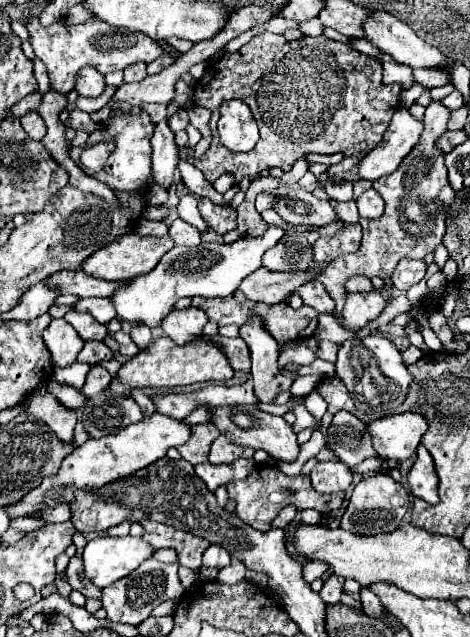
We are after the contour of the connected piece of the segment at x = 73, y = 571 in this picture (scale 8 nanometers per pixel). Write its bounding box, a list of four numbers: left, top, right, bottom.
[66,558,102,598]

